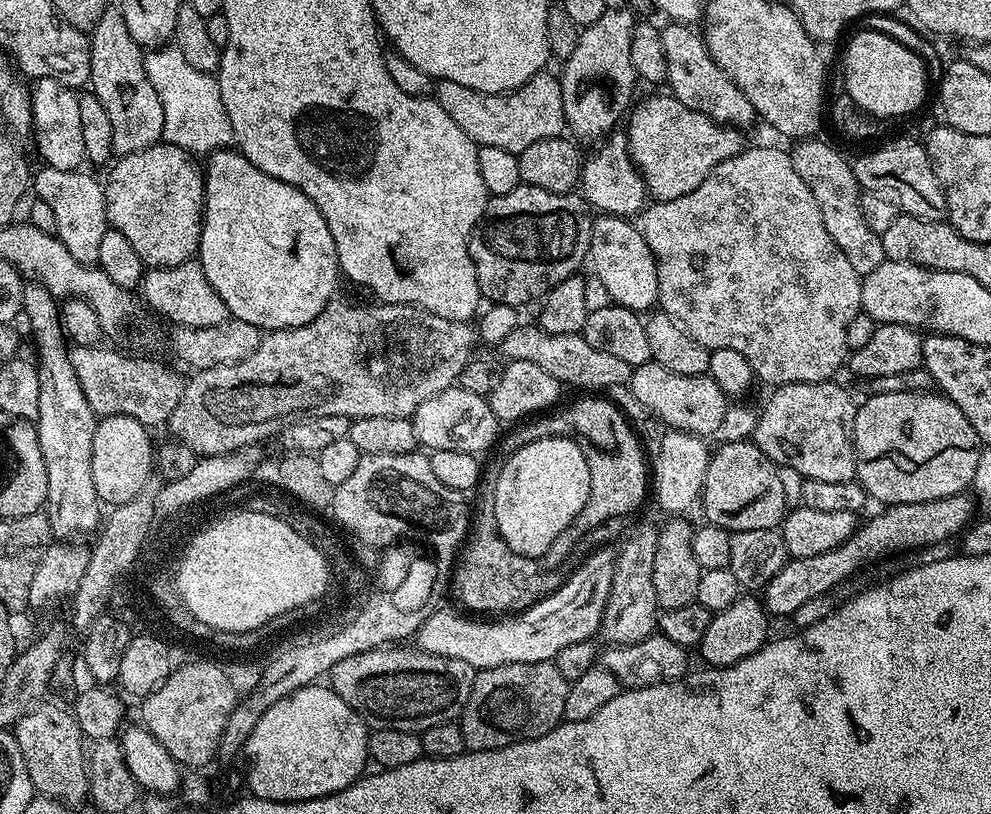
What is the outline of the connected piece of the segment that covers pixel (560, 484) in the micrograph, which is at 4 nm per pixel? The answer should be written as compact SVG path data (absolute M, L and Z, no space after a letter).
M571 435L543 436L522 450L507 457L498 475L498 484L494 489L494 515L500 537L518 554L533 558L544 558L552 552L552 543L578 518L582 506L586 506L590 494L590 466L586 466L586 454L576 445Z

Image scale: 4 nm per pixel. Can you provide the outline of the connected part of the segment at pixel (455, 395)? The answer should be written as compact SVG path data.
M453 386L434 394L434 398L426 398L418 410L410 418L414 426L416 443L429 453L438 450L462 450L483 454L488 447L497 443L502 432L502 422L490 410L487 399L478 394L470 394L470 390Z

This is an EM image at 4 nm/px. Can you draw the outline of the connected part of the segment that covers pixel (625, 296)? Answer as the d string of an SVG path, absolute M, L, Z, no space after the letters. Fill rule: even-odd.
M601 213L593 219L589 261L594 268L593 275L605 286L613 303L639 312L649 311L657 303L659 290L656 259L639 227L627 217Z

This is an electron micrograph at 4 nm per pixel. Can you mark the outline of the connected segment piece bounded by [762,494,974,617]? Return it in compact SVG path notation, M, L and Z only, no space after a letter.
M971 495L947 496L941 500L931 500L923 504L889 504L881 507L877 516L861 523L845 544L826 550L826 554L814 554L814 558L792 558L770 578L762 589L764 609L773 617L792 616L799 608L807 606L811 600L827 594L831 588L839 586L862 564L875 558L879 552L892 552L895 548L925 548L928 545L944 544L951 536L959 537L973 523Z

